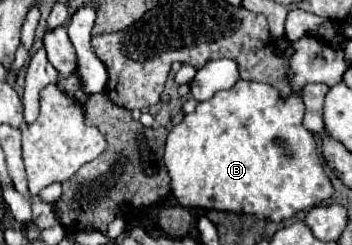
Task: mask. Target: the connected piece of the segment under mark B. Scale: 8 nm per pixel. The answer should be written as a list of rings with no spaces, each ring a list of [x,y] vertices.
[[[237,81],[229,91],[217,91],[211,99],[183,117],[165,143],[165,165],[173,195],[183,207],[201,207],[233,213],[251,213],[269,221],[285,221],[295,213],[321,205],[331,199],[333,185],[319,159],[315,135],[303,127],[303,99],[291,93],[287,99],[269,83]]]

